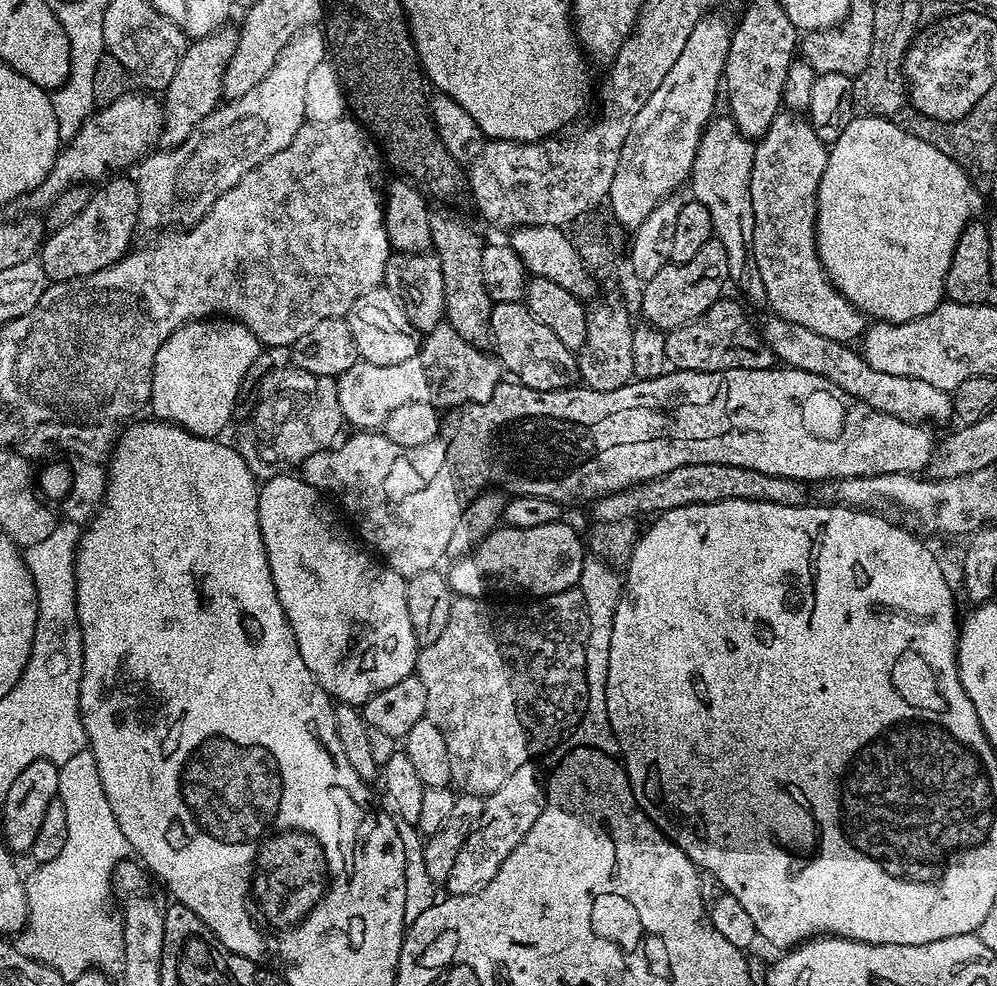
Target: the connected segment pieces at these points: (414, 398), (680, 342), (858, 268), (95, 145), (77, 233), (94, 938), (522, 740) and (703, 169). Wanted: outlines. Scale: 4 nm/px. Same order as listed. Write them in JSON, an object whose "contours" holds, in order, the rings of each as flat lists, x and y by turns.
{"contours":[[[446,322,437,324,436,328,423,337,422,347,406,362,398,366,374,366,357,362,350,366,342,375,335,377,336,396,334,402,340,407,340,413,345,421,356,430,376,430,383,425,386,417,403,404,417,404,428,406,432,404,452,404,448,406,467,406,486,402,494,394,496,385,501,383,501,365,495,355,478,349,470,342,466,342]],[[727,298,715,300,708,311,703,312,695,320,687,320,682,326,671,329,665,335,665,358,669,365,675,366,677,369,685,368,695,372,717,372,735,368,770,368,774,364,772,352,764,345,754,324,752,328,747,314,734,301,727,300]],[[857,115,842,130,842,138,835,140,828,149,826,168,822,170,822,178,816,191,816,256,822,262,828,281,838,289,865,317,885,324,901,324,914,318,922,318,930,314,945,299,944,283,950,270,950,258,954,258,954,246,958,246,958,238,962,230,977,215,980,208,981,189,977,188,973,177,965,172,954,158,942,154,938,146,926,142,915,131,907,132,896,125,895,119,886,116]],[[129,94,106,108,93,111,88,121,78,130,73,140,67,141,68,148,56,157,56,165,48,173,30,200,36,204,51,205,52,201,72,185,80,186,83,180,100,182,109,174,119,173,137,163,149,151,148,143,157,139,162,128,162,108,157,97,152,94]],[[118,174,101,183,97,187,101,188,89,195,80,213,70,218,70,222,59,225,53,231,56,233,45,242,44,249,38,252,38,259,42,262,49,281,73,280,76,276,94,274,98,270,110,267,111,264,117,264,119,260,129,255,131,248,128,247,132,244,132,235,135,234,140,224,140,195,136,189,135,179,128,177,127,180,124,176,127,175]],[[91,749,74,754,69,761,59,765,59,769,58,799,66,806,66,846,62,846,62,854,58,854,58,858,39,865,35,869,37,872,27,877,28,923,19,933,18,947,22,954,32,960,41,960,46,966,57,970,108,970,106,968,124,963,124,933,114,912,112,917,108,909,108,896,110,900,113,895,112,871,119,861,129,855,128,840,114,818,114,810,110,810,110,802,104,793,102,778,98,778,98,766]],[[579,587,567,588,549,596,528,598,525,604,491,604,491,599,478,596,456,596,450,606,450,622,446,622,446,630,442,630,442,638,430,642,430,646,420,648,416,658,415,675,420,677,422,686,426,686,427,720,434,722,438,730,442,730,442,738,446,738,446,750,450,750,450,774,452,784,465,796,487,798,510,778,510,774,518,766,529,759,528,751,532,748,535,736,545,736,552,740,563,734,567,728,575,729,580,723,584,709,588,707,588,683,586,682,586,642,588,641,588,615,586,602]],[[713,119,700,135,696,162,690,173,690,185,691,195,702,202,706,210,710,210,715,239,726,246,726,262,731,279,744,287,750,299,760,302,764,300,764,287,752,253,754,206,748,193,755,153,753,141,737,130,732,119]]]}

